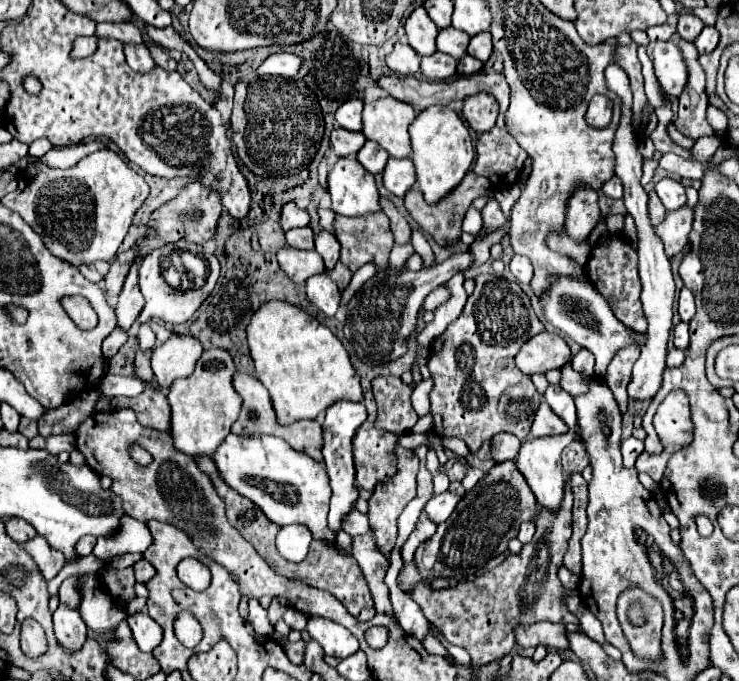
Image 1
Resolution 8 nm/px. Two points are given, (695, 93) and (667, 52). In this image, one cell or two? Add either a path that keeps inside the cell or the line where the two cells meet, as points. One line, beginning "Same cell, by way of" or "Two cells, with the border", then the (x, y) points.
Two cells, with the border (676, 38), (676, 45), (679, 47), (688, 72), (687, 85), (679, 97)

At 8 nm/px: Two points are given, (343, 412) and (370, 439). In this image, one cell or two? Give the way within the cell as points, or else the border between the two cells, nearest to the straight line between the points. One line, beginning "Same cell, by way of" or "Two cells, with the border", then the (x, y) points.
Two cells, with the border (358, 487), (355, 482), (356, 470), (354, 467), (352, 453), (352, 439), (354, 438), (356, 431), (360, 427), (362, 427)

